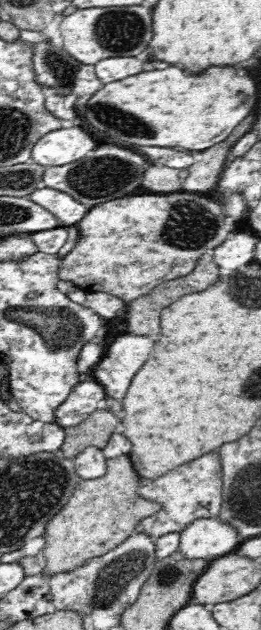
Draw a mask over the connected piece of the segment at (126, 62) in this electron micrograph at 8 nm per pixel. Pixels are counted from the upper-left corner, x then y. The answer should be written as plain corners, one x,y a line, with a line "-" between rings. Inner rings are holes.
108,57
95,63
94,71
103,84
112,83
143,72
142,65
148,61
149,58
139,60
136,57

